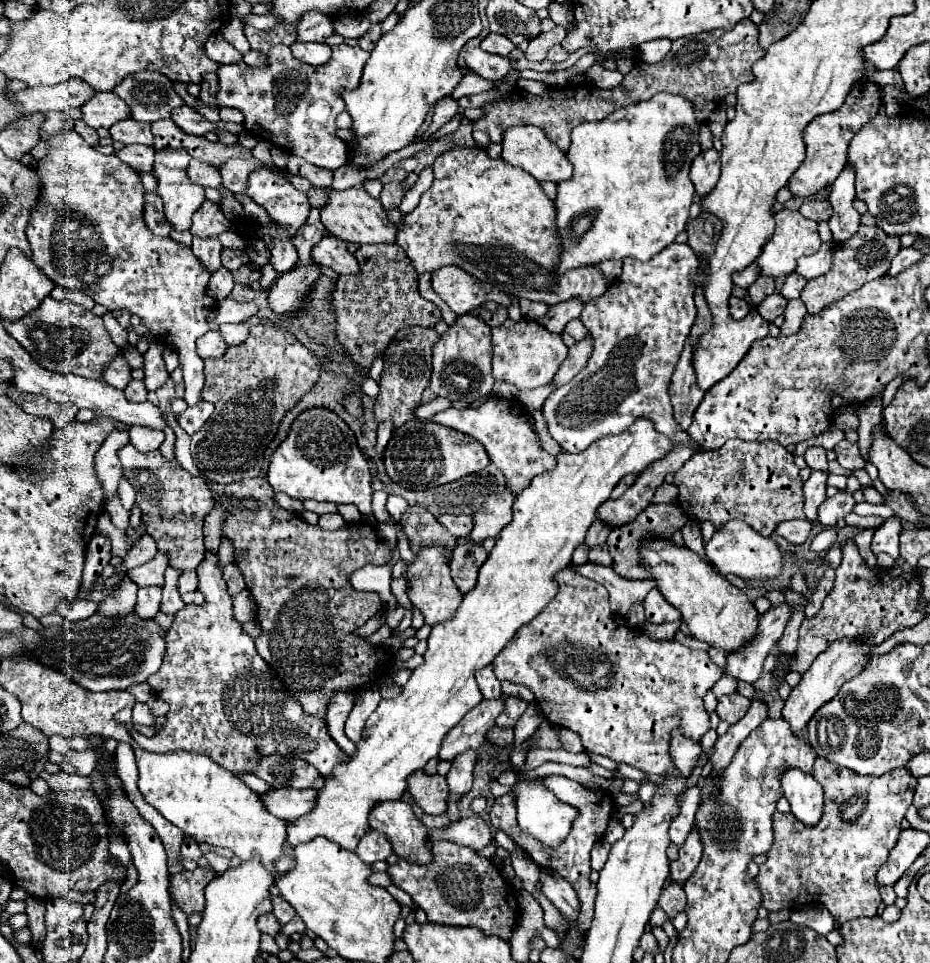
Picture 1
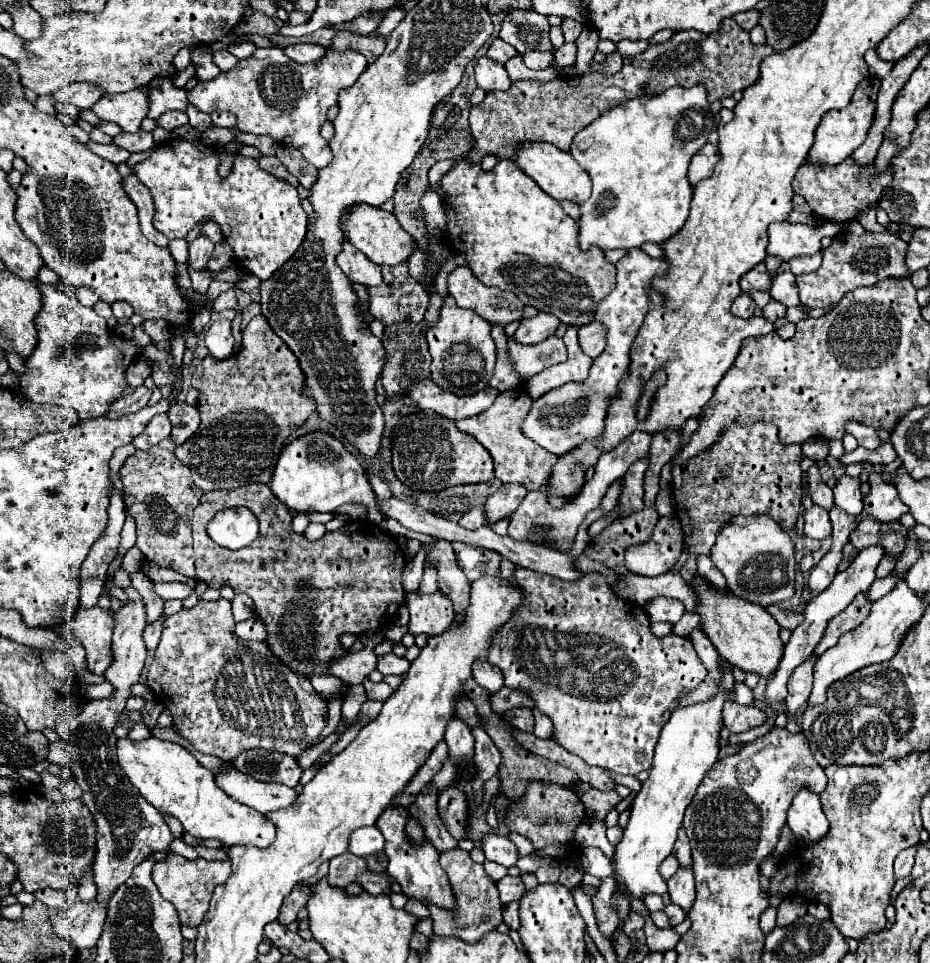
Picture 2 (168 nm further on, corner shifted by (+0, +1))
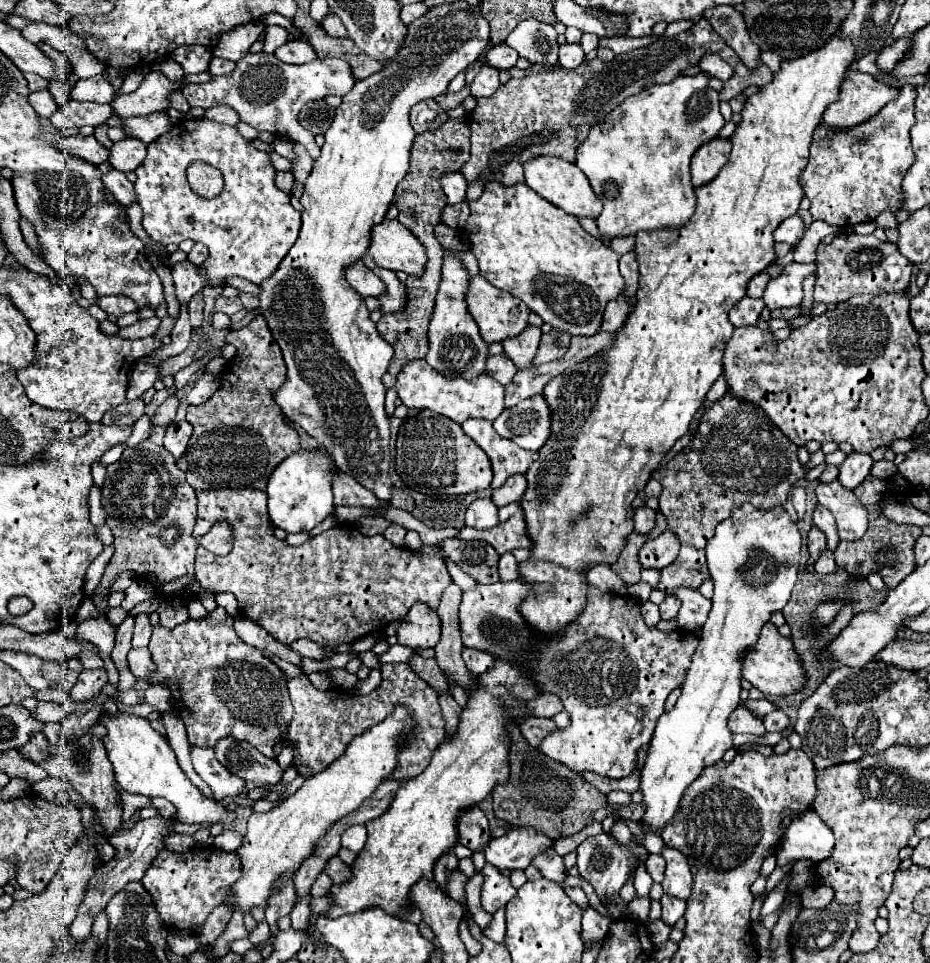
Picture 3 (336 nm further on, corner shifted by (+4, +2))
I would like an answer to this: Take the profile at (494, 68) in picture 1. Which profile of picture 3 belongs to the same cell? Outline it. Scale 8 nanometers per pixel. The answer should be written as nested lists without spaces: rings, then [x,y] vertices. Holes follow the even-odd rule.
[[[481,65],[475,81],[471,83],[471,95],[475,99],[479,97],[491,97],[499,87],[499,71],[489,65]]]

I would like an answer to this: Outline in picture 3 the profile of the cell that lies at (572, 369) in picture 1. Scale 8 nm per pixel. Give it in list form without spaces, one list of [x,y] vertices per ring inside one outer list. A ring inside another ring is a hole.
[[[621,293],[619,299],[613,299],[613,301],[607,303],[601,329],[609,331],[609,333],[615,333],[625,323],[629,313],[631,313],[631,301],[629,301],[629,297],[625,293]]]

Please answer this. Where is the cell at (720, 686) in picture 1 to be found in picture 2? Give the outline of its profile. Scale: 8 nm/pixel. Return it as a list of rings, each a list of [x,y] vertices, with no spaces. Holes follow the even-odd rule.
[[[737,682],[729,696],[733,698],[733,702],[739,702],[739,704],[751,704],[753,702],[753,692],[743,682]]]

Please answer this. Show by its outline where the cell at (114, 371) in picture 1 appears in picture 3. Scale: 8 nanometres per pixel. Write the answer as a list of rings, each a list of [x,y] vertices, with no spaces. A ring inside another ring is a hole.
[[[181,305],[179,319],[177,319],[177,323],[173,327],[173,343],[169,347],[163,347],[157,353],[149,355],[149,359],[163,361],[167,357],[179,355],[189,347],[189,341],[191,341],[191,325],[189,325],[188,305]]]

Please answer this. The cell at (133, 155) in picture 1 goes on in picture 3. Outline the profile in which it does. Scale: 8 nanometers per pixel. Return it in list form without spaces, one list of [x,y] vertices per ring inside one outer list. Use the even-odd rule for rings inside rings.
[[[85,135],[61,137],[55,141],[55,147],[69,157],[79,157],[93,165],[99,165],[109,159],[109,151],[93,135],[89,135],[89,137],[85,137]]]

